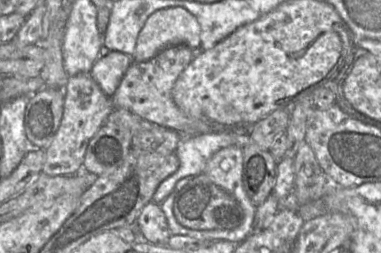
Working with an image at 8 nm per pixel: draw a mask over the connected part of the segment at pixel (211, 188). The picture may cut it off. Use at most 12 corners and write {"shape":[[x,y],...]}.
{"shape":[[204,173],[178,192],[173,212],[195,230],[233,229],[236,198]]}

